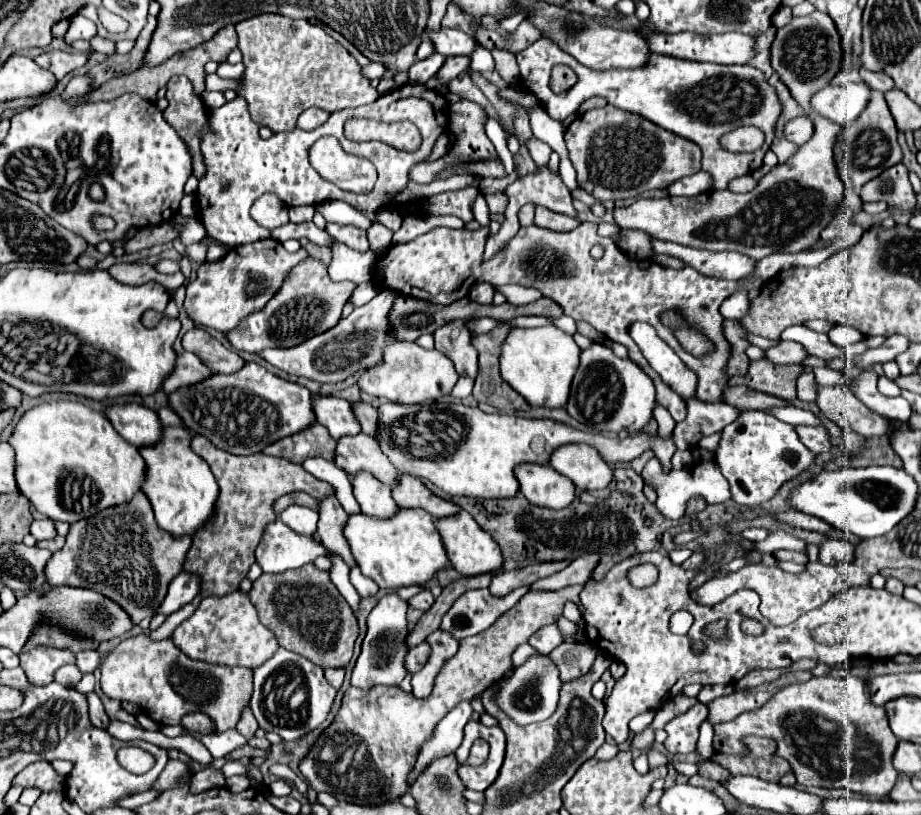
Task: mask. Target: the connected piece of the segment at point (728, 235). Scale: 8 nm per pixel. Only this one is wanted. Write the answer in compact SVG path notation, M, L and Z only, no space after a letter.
M812 120L814 134L812 138L800 146L800 150L784 164L772 168L758 186L748 194L734 194L730 190L708 190L690 198L642 198L628 208L614 208L614 222L622 228L636 228L646 232L652 238L664 242L676 242L690 248L704 250L736 250L754 260L762 260L774 252L802 252L812 248L820 240L820 232L830 224L836 204L844 200L844 184L838 180L838 172L834 168L834 136L842 130L842 126L828 120Z

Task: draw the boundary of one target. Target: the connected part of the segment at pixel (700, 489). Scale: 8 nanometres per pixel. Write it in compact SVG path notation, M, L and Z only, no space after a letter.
M654 457L647 462L642 470L642 478L644 482L652 485L656 490L656 506L660 508L660 512L666 518L678 520L684 516L686 510L686 502L692 496L702 496L708 504L722 504L726 500L730 500L730 490L728 490L728 480L718 472L718 464L714 462L704 462L698 464L694 468L690 468L688 472L680 472L680 470L673 470L669 473L661 472L661 464L659 460Z

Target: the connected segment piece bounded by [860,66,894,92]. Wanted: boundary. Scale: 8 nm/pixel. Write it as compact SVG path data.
M864 66L860 68L860 76L862 76L862 80L870 86L870 88L878 88L880 92L888 92L890 88L894 88L894 82L890 80L890 76L886 76L886 74L882 74L882 72L870 72L870 70L866 70Z

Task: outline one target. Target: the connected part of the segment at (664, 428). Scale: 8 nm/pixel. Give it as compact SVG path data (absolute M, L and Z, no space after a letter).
M656 402L656 406L654 406L654 418L656 418L656 422L658 422L658 432L660 434L670 434L672 432L672 428L676 426L676 422L672 420L672 416L668 414L668 410L662 406L662 404L658 404Z

